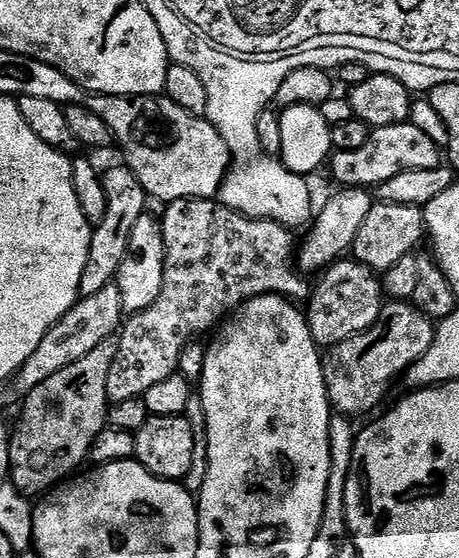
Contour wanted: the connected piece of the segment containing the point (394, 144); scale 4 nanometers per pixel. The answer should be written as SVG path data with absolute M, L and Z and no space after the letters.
M409 121L406 123L399 123L398 125L386 125L385 127L373 127L372 132L370 133L370 137L366 141L366 145L362 145L362 149L350 149L349 151L336 151L335 154L331 156L330 159L330 168L332 167L332 171L330 170L330 175L333 180L341 188L348 187L360 187L363 189L376 189L379 188L380 184L385 183L386 181L390 181L390 177L398 177L398 173L406 173L407 171L417 171L418 169L426 169L429 171L430 169L434 169L435 167L441 166L442 159L440 159L440 151L442 155L442 147L435 143L434 140L431 139L430 136L427 135L426 132L423 131L422 128L416 124L416 121Z

